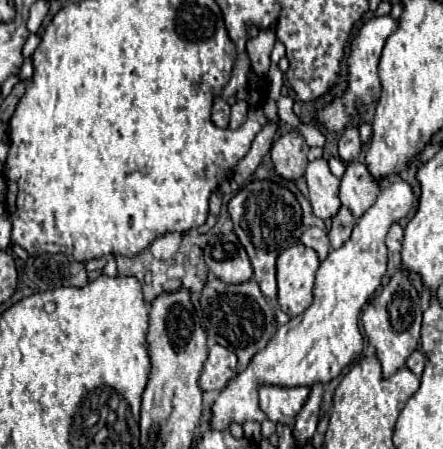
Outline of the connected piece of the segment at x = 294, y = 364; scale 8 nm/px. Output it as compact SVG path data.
M393 179L381 189L375 205L369 211L365 211L365 215L353 227L351 237L339 249L331 249L327 259L321 261L321 265L317 269L317 279L315 279L317 287L315 287L315 293L313 293L311 307L305 313L293 317L289 323L279 325L279 329L275 331L275 335L267 343L267 347L257 351L257 355L253 355L249 367L245 371L241 371L239 375L235 375L225 385L225 389L219 393L217 401L211 407L211 419L209 419L211 429L217 429L217 431L229 429L229 425L233 421L239 423L239 425L243 425L245 421L263 421L265 413L259 409L259 395L257 395L259 385L289 385L289 387L309 385L311 387L315 381L317 383L329 383L353 359L357 359L361 355L364 338L359 333L359 315L361 315L365 303L373 297L373 293L381 285L381 279L383 279L385 269L387 269L385 235L397 219L405 217L411 211L411 205L413 205L413 191L411 191L411 185L405 183L403 179Z

